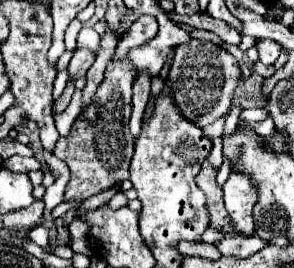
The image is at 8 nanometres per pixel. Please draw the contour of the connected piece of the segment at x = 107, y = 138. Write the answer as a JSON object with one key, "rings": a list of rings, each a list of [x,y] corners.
{"rings":[[[141,16],[139,20],[135,20],[135,24],[119,40],[115,56],[107,64],[105,80],[97,88],[91,104],[87,106],[83,116],[75,120],[71,132],[67,136],[59,136],[55,144],[53,154],[61,158],[71,170],[71,180],[65,190],[65,202],[75,202],[75,206],[67,212],[71,216],[75,216],[79,206],[91,196],[105,192],[129,178],[129,162],[135,146],[135,138],[129,132],[129,116],[131,116],[131,96],[133,96],[133,82],[137,78],[137,68],[133,68],[133,64],[129,64],[125,56],[129,54],[129,48],[147,44],[155,34],[157,34],[157,20],[153,16]]]}

